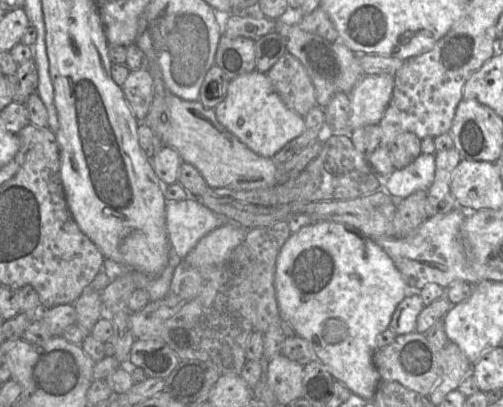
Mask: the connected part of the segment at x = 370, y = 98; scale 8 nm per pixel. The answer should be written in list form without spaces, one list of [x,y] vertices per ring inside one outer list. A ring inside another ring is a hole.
[[[365,74],[348,93],[350,101],[350,126],[352,130],[361,126],[379,124],[390,102],[394,86],[394,75]]]

